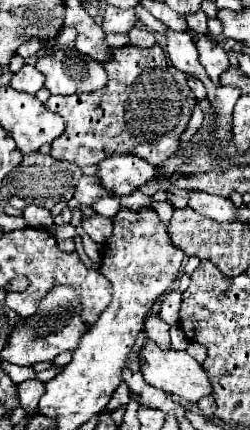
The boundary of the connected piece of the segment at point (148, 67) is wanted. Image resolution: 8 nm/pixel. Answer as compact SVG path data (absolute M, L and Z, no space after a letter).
M160 45L156 47L114 47L110 63L102 63L108 73L108 83L100 91L82 95L52 95L46 107L60 113L66 131L54 139L50 155L60 161L72 161L80 167L96 165L106 155L138 155L150 165L160 165L180 145L180 135L186 131L196 97L188 87L186 73L178 71L166 59Z

